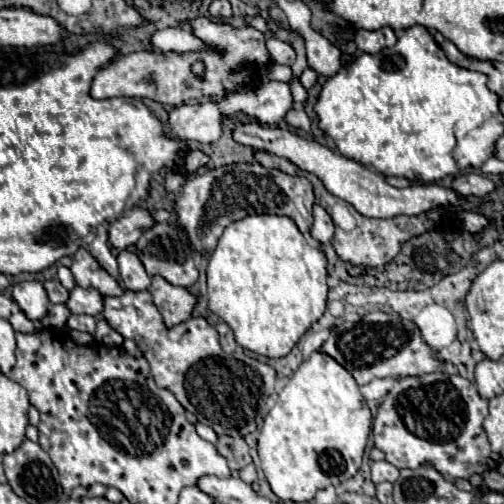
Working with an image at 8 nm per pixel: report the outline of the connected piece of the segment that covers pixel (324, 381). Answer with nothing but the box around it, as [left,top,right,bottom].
[259,352,371,502]

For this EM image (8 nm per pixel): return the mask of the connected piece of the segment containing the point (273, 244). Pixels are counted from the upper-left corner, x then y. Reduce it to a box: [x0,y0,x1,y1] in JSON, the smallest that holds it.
[207,214,327,358]

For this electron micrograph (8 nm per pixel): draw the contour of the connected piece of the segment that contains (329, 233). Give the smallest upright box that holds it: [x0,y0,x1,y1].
[311,204,335,244]

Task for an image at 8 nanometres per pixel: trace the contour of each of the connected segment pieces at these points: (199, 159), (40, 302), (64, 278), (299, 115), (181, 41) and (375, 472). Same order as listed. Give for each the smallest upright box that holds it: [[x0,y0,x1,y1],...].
[[183,150,209,174],[13,282,49,320],[57,265,75,290],[287,110,311,132],[151,28,207,52],[371,462,399,482]]

